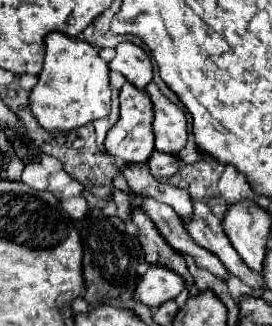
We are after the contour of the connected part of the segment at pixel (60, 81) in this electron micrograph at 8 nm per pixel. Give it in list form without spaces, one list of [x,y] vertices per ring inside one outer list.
[[[50,32],[44,40],[46,58],[38,74],[38,84],[30,92],[30,110],[46,130],[80,128],[110,114],[110,68],[86,40]]]

